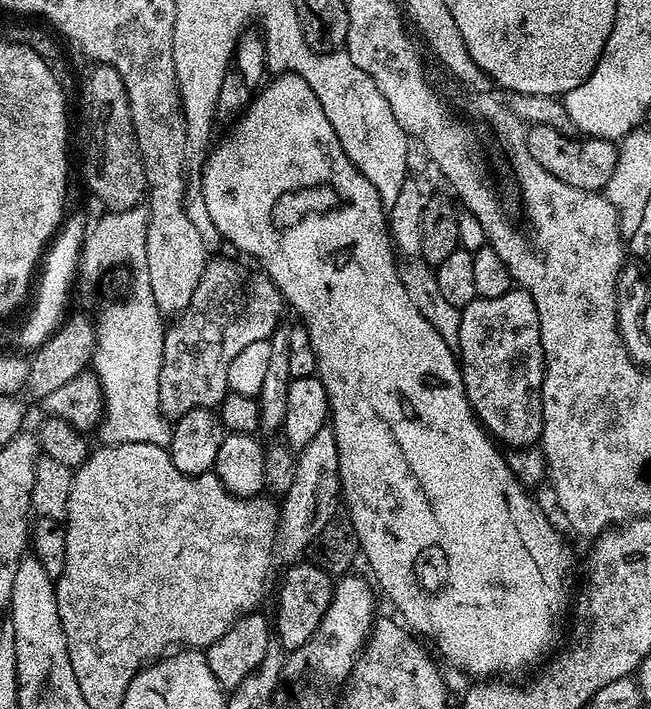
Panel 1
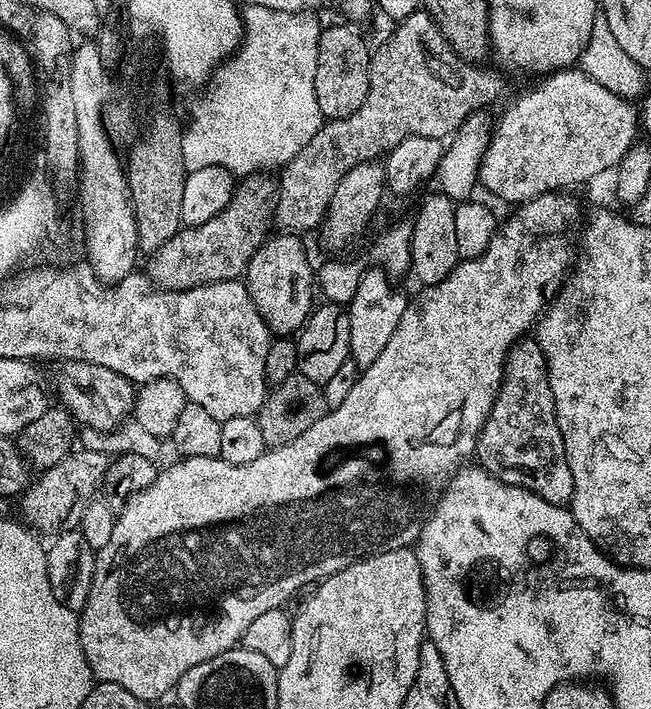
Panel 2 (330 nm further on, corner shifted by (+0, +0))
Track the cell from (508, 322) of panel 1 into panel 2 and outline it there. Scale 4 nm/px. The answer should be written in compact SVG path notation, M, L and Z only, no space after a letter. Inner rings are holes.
M535 339L519 340L508 352L504 363L504 381L494 406L486 418L476 443L475 459L494 478L510 486L522 486L546 502L567 505L574 490L570 462L566 462L566 446L554 410L554 394L548 381L544 351Z

